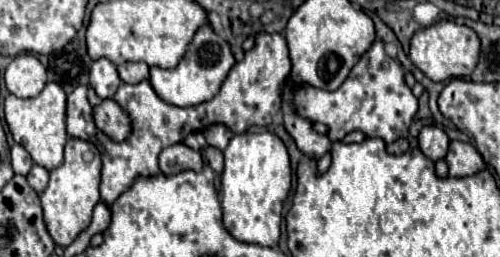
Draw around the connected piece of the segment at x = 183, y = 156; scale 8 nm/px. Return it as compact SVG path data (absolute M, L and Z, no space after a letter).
M174 143L170 147L166 147L160 157L158 157L158 163L160 163L160 171L164 175L176 175L180 171L186 171L186 169L192 169L192 171L202 171L202 155L190 147L186 147L184 143Z

